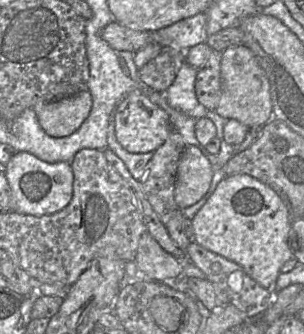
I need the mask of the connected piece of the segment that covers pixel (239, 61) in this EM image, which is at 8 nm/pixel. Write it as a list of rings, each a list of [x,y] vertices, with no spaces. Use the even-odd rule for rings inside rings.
[[[245,45],[229,47],[220,62],[221,98],[215,112],[226,119],[235,119],[249,128],[263,127],[273,118],[269,82],[253,52]]]

